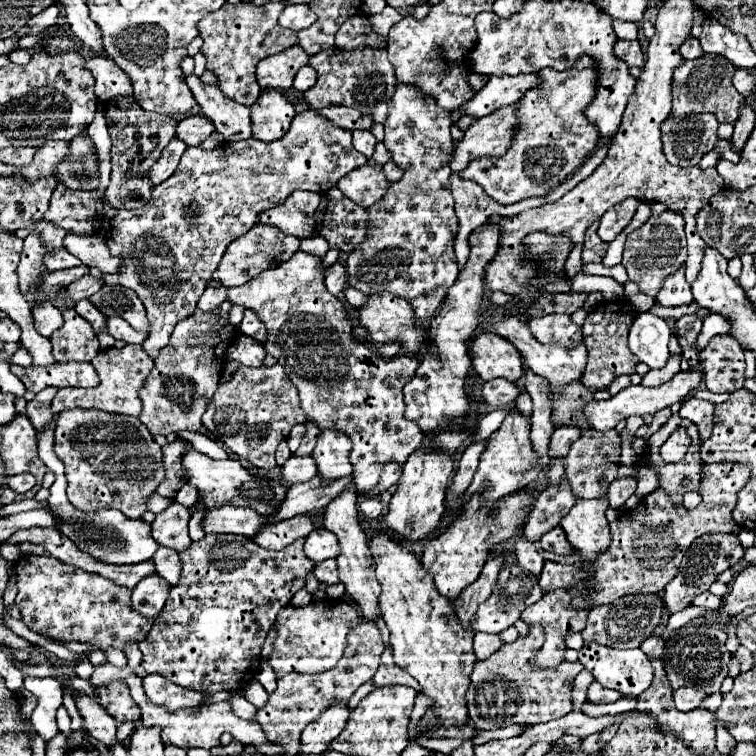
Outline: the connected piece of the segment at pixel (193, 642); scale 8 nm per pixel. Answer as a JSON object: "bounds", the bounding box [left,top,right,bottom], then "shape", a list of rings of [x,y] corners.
{"bounds":[139,533,315,695],"shape":[[[219,533],[205,535],[201,541],[191,541],[185,551],[179,551],[179,559],[183,563],[179,583],[171,585],[161,617],[153,621],[153,629],[145,641],[139,643],[143,653],[141,667],[147,673],[165,675],[169,681],[205,695],[215,695],[219,691],[239,693],[259,675],[261,647],[267,631],[273,627],[281,607],[289,605],[291,597],[305,585],[305,575],[315,563],[303,553],[303,539],[281,551],[269,551],[249,537]]]}

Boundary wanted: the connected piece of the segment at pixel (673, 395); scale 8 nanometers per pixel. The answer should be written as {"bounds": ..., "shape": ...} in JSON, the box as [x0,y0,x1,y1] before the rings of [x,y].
{"bounds":[585,369,701,431],"shape":[[[689,369],[689,371],[679,371],[671,381],[659,385],[659,387],[643,387],[643,385],[631,385],[627,389],[621,389],[617,395],[605,399],[605,401],[595,401],[591,399],[589,403],[585,403],[585,417],[589,421],[589,425],[595,431],[609,431],[613,429],[621,419],[627,419],[631,415],[647,415],[647,413],[657,413],[665,407],[671,407],[675,401],[685,399],[689,393],[693,393],[693,389],[697,389],[701,383],[701,373],[697,369]]]}

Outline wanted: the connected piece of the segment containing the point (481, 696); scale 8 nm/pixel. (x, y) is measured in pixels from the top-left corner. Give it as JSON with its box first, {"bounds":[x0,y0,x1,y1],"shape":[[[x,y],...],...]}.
{"bounds":[467,623,583,729],"shape":[[[535,623],[530,626],[527,635],[517,637],[513,643],[505,643],[491,657],[475,661],[475,669],[471,673],[471,687],[467,691],[467,707],[469,717],[477,729],[501,729],[511,723],[535,725],[559,719],[573,711],[573,679],[583,671],[583,667],[579,661],[563,661],[555,669],[529,667],[527,661],[542,647],[544,641],[544,630]]]}

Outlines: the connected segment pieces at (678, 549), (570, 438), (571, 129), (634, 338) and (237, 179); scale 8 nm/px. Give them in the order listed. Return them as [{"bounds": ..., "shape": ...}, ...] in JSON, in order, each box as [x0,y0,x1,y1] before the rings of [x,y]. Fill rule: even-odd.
[{"bounds":[581,463,749,607],"shape":[[[735,463],[703,465],[701,477],[699,493],[703,501],[697,509],[675,507],[665,493],[653,491],[641,499],[637,509],[625,511],[611,523],[611,543],[593,563],[595,577],[591,579],[589,603],[581,603],[581,607],[613,603],[629,593],[659,593],[673,575],[677,575],[685,551],[699,535],[735,531],[737,523],[733,521],[731,511],[737,503],[737,491],[749,479],[749,469]]]},{"bounds":[549,425,581,459],"shape":[[[561,425],[555,429],[553,437],[551,437],[551,445],[549,445],[549,457],[553,459],[561,459],[567,455],[569,447],[573,441],[577,441],[581,437],[579,427],[573,425]]]},{"bounds":[459,59,599,205],"shape":[[[579,59],[577,67],[571,67],[567,71],[555,71],[555,69],[541,69],[535,73],[541,83],[525,91],[525,95],[515,103],[517,105],[517,127],[515,127],[515,137],[511,147],[505,151],[501,157],[479,157],[469,163],[467,169],[459,171],[461,179],[475,181],[485,189],[485,193],[495,199],[501,205],[511,205],[527,197],[543,197],[551,189],[559,187],[565,179],[569,179],[585,161],[587,157],[595,151],[595,145],[599,145],[599,135],[597,127],[585,119],[583,109],[593,101],[593,91],[597,83],[597,73],[591,63],[591,59]]]},{"bounds":[629,311,671,369],"shape":[[[649,311],[635,313],[629,331],[629,349],[639,361],[649,365],[651,369],[663,367],[669,357],[669,339],[671,329],[663,317],[657,317]]]},{"bounds":[103,109,367,359],"shape":[[[315,109],[297,113],[285,137],[271,143],[251,137],[237,143],[221,143],[213,151],[189,147],[183,153],[177,171],[153,189],[153,195],[145,207],[121,209],[113,219],[111,231],[107,233],[107,247],[113,251],[113,255],[121,255],[125,259],[125,271],[121,271],[121,275],[105,275],[103,281],[107,285],[125,285],[143,301],[151,321],[151,331],[143,343],[143,349],[155,359],[157,351],[169,343],[175,325],[195,313],[197,301],[205,291],[205,283],[211,279],[213,269],[217,269],[227,245],[239,235],[247,233],[257,223],[257,215],[261,211],[275,207],[295,189],[325,193],[329,187],[335,187],[343,175],[365,163],[367,157],[355,151],[351,145],[351,131],[329,123],[329,119],[319,115]],[[191,203],[197,203],[199,209],[189,211]]]}]

